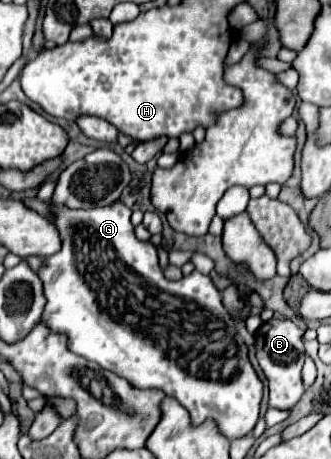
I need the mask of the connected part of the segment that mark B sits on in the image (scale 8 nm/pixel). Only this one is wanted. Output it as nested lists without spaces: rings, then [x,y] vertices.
[[[271,319],[263,323],[255,333],[257,361],[269,381],[269,407],[291,409],[305,391],[301,381],[301,367],[305,361],[305,349],[303,349],[301,337],[303,337],[303,331],[289,319]]]

